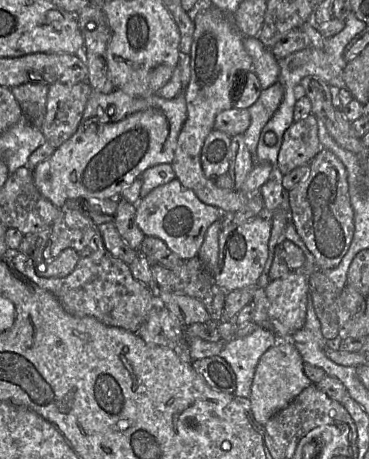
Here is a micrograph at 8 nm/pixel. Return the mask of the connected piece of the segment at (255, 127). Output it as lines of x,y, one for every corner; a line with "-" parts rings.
276,82
269,88
261,89
256,101
248,108
250,125
244,132
245,145
253,158
253,166
256,161
256,148
261,130
278,109
284,96
283,86

